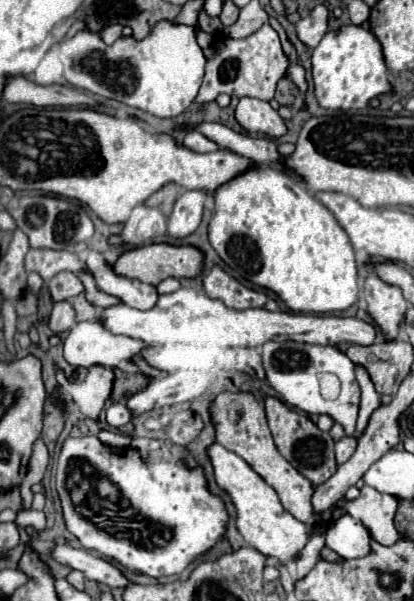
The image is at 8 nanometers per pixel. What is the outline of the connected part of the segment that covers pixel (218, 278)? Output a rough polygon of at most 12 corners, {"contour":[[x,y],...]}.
{"contour":[[219,266],[205,274],[209,298],[237,310],[265,306],[265,292],[237,282]]}

